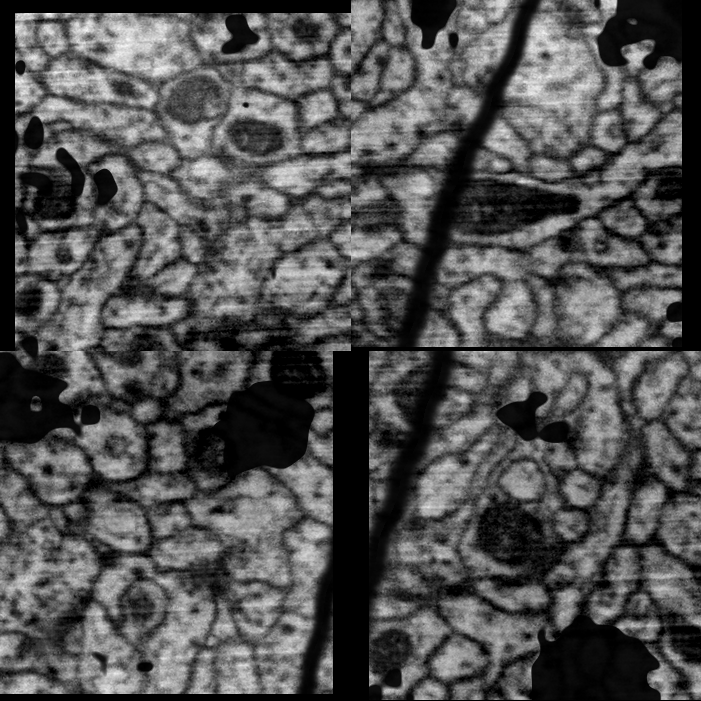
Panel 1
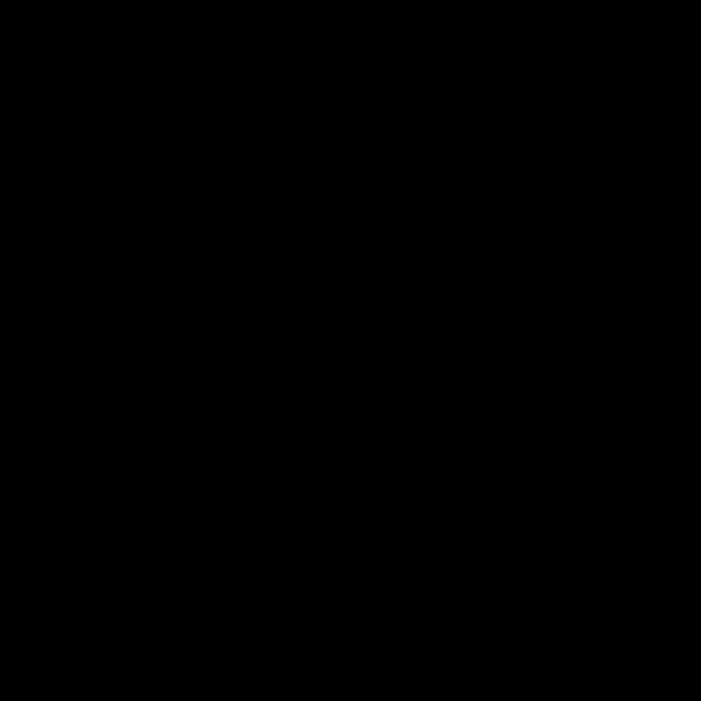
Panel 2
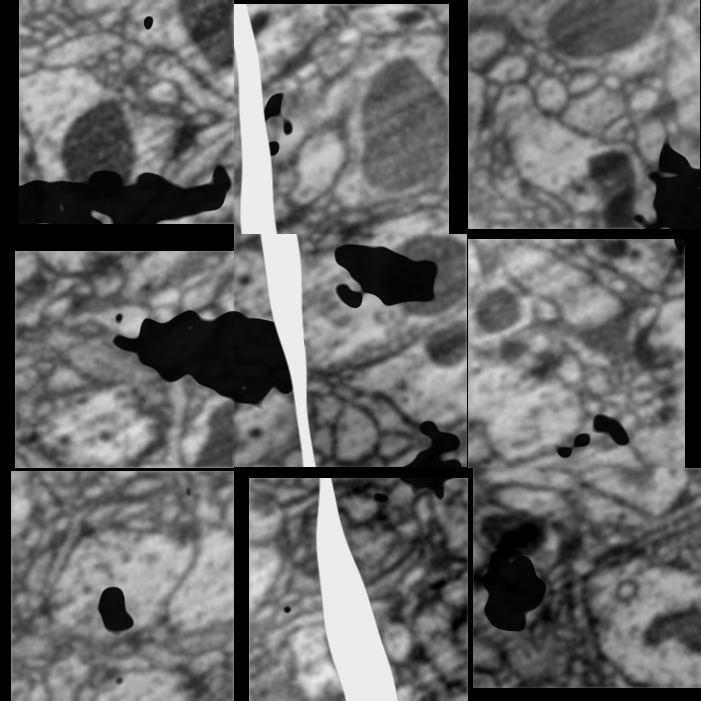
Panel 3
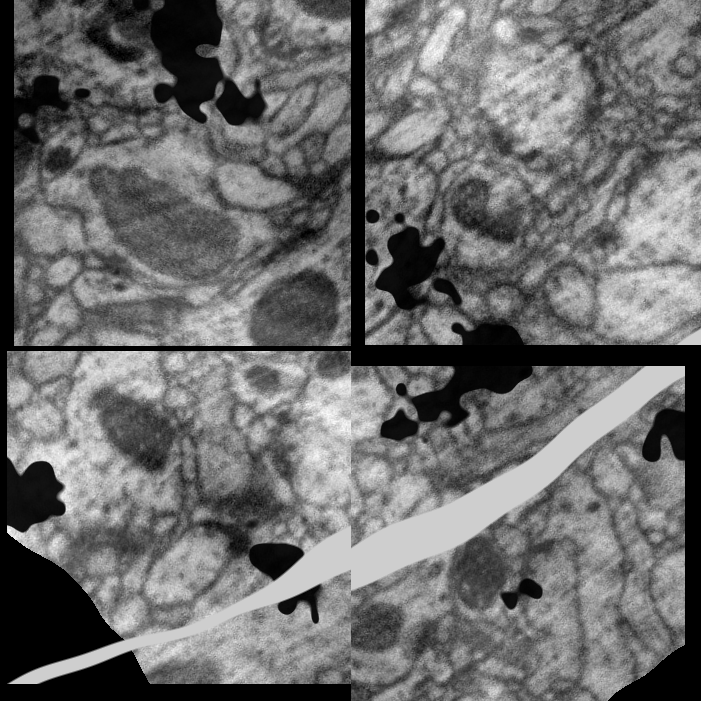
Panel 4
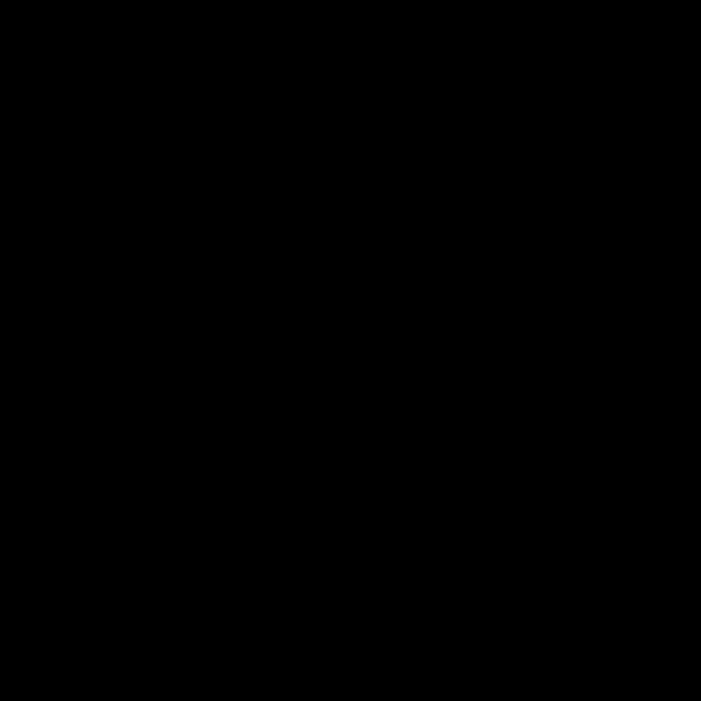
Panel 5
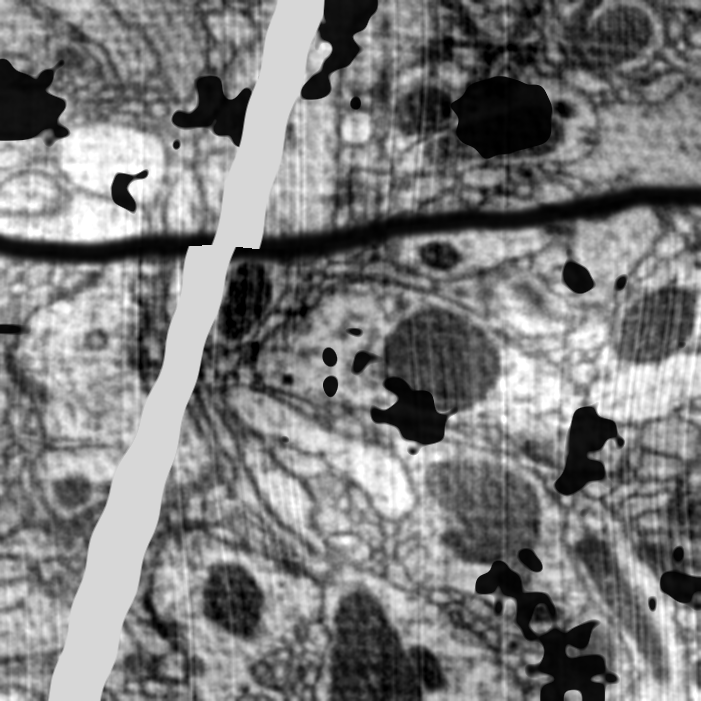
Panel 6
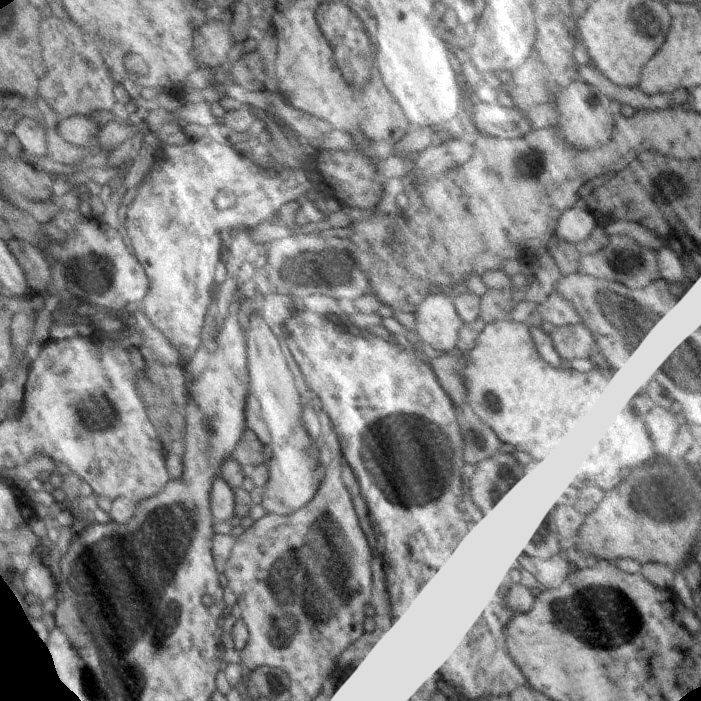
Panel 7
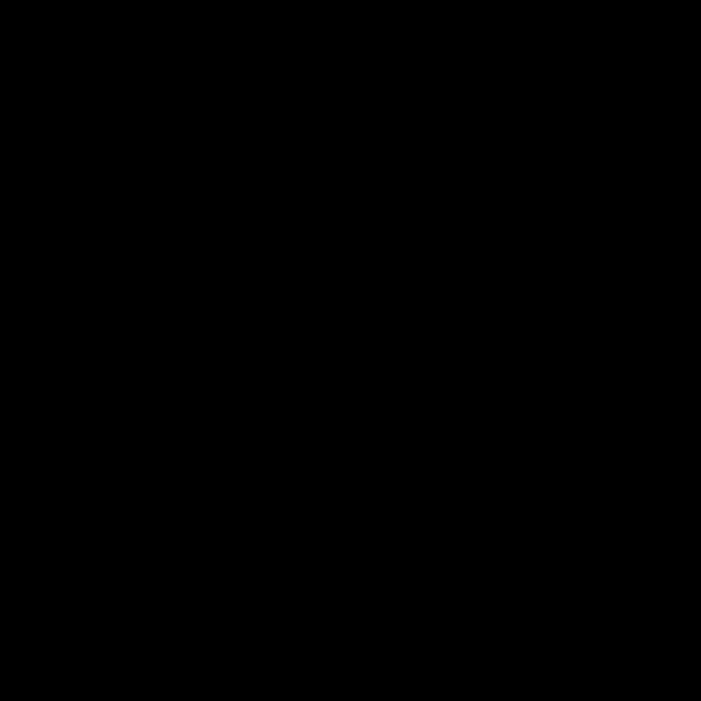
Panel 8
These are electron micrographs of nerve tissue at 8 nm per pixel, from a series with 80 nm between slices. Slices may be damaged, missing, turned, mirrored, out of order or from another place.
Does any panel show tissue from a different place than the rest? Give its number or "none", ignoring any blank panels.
1

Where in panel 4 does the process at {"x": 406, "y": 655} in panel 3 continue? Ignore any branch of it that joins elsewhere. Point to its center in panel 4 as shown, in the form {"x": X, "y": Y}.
{"x": 610, "y": 476}

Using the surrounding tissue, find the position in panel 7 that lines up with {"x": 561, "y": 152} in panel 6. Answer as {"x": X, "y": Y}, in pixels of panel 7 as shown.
{"x": 700, "y": 409}

